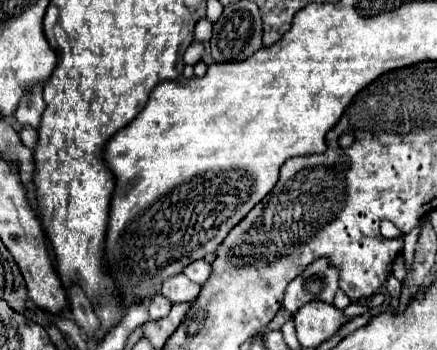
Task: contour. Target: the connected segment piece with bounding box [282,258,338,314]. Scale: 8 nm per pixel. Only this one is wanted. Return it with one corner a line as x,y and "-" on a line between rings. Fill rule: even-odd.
318,258
312,266
308,266
298,278
294,278
282,300
282,308
290,314
296,314
304,304
312,300
332,302
338,290
338,270
328,264
328,260

